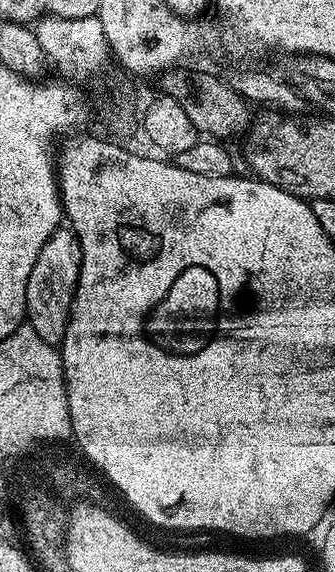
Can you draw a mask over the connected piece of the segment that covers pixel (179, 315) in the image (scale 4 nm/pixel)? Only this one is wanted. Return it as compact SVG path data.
M189 266L177 274L177 282L169 286L169 294L147 317L145 328L160 345L171 350L198 350L217 332L217 321L221 315L219 307L219 287L214 272L205 266Z

